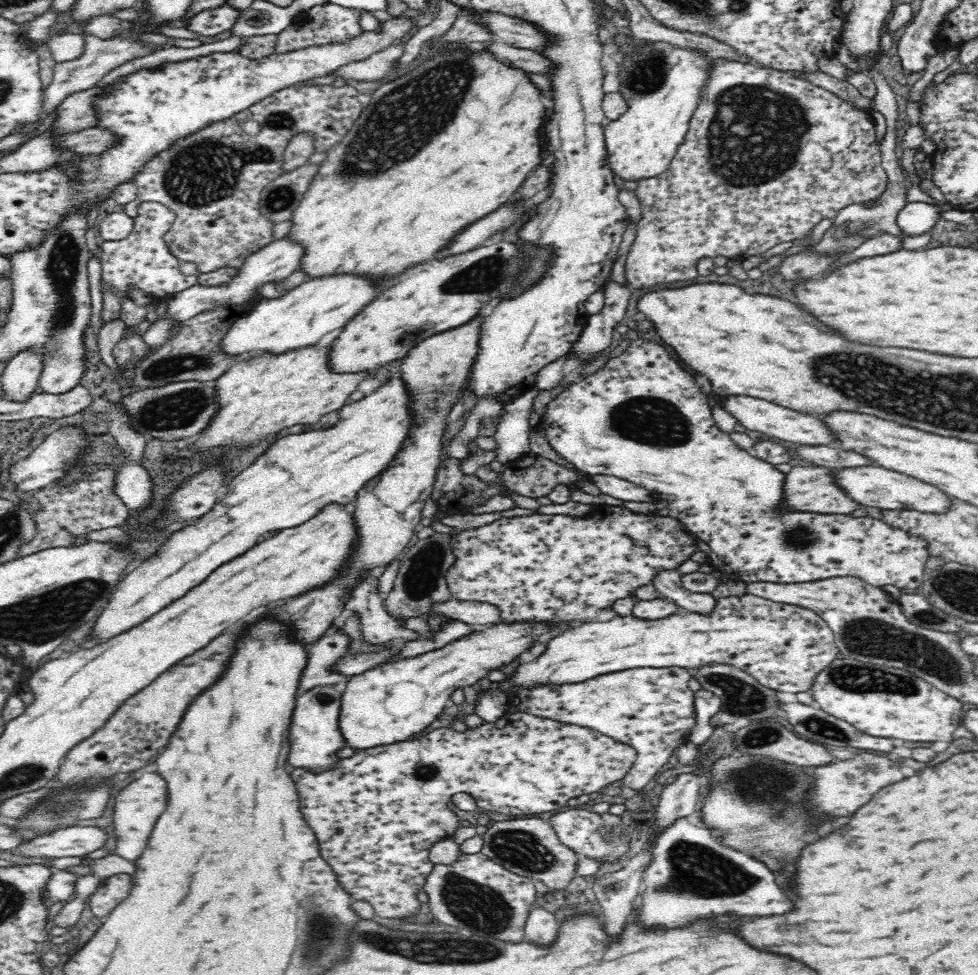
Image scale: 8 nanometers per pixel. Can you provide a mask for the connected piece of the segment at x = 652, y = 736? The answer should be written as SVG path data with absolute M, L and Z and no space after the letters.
M680 667L624 670L624 672L616 672L616 674L604 674L594 680L580 682L580 684L540 686L534 690L522 690L510 698L510 704L518 712L533 713L536 716L549 717L566 724L591 728L614 740L633 746L637 750L637 759L624 778L620 779L620 782L636 791L636 795L644 796L644 800L648 804L652 798L648 798L648 793L643 791L644 786L658 775L658 770L668 762L674 750L687 742L688 732L696 724L695 692L688 687L693 676L691 670Z

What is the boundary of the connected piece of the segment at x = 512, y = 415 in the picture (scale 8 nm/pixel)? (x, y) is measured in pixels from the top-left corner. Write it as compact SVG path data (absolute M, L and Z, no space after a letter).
M535 386L502 406L505 415L491 433L496 442L494 460L505 464L531 452L528 441L528 428L531 424L528 422L528 414L532 408L532 400L538 396L538 390Z

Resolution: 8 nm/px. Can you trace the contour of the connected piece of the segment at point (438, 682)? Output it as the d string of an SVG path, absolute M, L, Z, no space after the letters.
M544 622L496 623L496 626L484 632L474 631L466 638L460 637L440 650L393 663L382 663L366 672L352 675L339 691L342 708L340 732L344 732L348 746L356 750L408 740L412 734L424 730L438 718L456 688L476 684L488 674L488 670L498 670L498 666L512 662L520 656L520 652L531 648L534 642L538 642L540 634L550 632L554 636L560 630L564 629Z

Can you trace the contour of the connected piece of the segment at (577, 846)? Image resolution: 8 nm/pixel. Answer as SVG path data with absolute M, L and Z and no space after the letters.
M568 810L553 813L546 820L553 826L562 844L576 854L596 858L602 862L614 862L628 850L628 836L622 836L622 820L614 814L594 814L588 810Z

